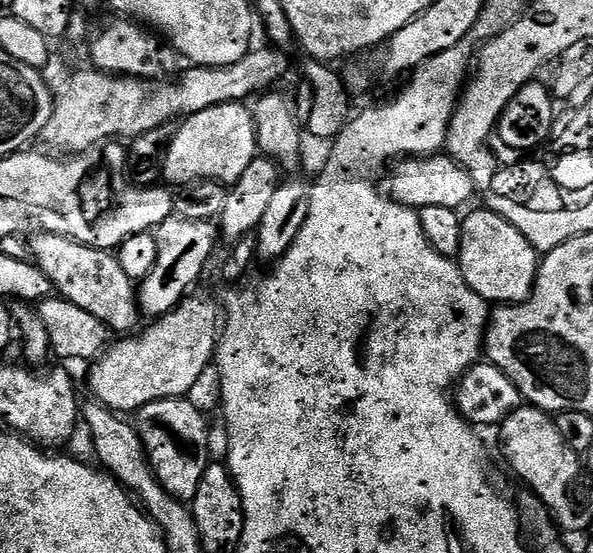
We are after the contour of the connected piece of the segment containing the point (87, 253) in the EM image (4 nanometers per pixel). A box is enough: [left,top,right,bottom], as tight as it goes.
[30,231,141,334]

